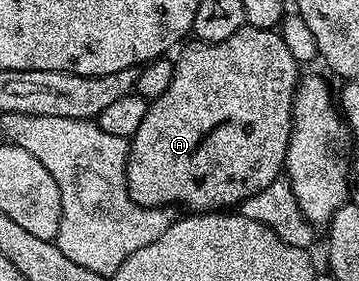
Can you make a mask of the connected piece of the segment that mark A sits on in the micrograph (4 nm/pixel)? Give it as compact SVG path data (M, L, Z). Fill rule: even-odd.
M242 25L239 31L235 31L235 35L231 35L231 39L223 39L219 43L194 40L192 44L186 44L180 50L182 53L175 57L171 84L167 86L167 91L163 91L163 95L159 95L159 99L149 102L147 115L143 117L143 123L139 123L139 131L135 131L135 135L131 138L127 163L127 187L131 199L135 199L135 203L145 205L149 209L182 205L185 211L193 213L229 211L241 206L245 200L259 194L265 187L270 187L271 183L275 183L277 178L282 176L293 130L293 96L297 94L299 62L295 59L295 55L291 55L291 50L288 49L287 43L283 43L277 29L260 29L254 25Z

